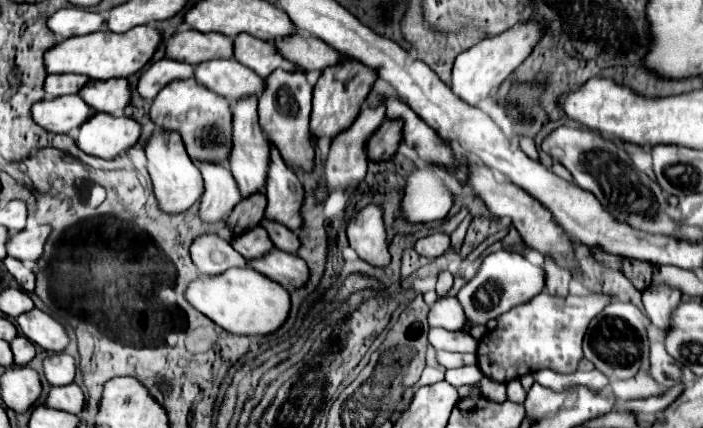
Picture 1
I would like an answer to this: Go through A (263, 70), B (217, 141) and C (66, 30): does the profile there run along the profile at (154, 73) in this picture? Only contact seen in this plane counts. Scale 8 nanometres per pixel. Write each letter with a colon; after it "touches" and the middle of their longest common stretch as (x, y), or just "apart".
A: apart
B: touches (168, 83)
C: apart

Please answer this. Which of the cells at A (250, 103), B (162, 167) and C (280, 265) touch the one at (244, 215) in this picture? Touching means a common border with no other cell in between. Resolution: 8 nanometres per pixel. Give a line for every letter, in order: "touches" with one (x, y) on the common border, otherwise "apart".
A: touches (252, 192)
B: apart
C: apart

